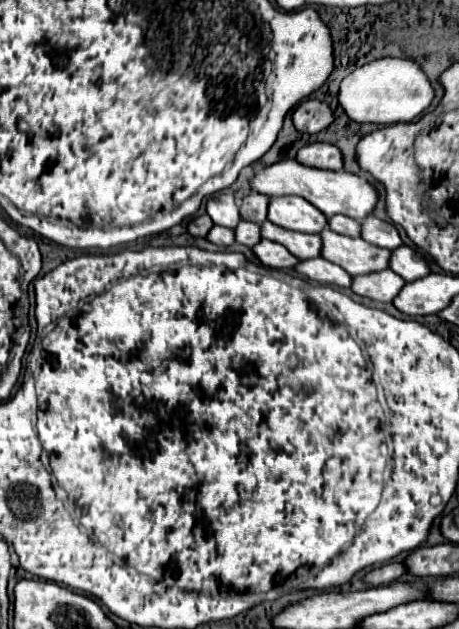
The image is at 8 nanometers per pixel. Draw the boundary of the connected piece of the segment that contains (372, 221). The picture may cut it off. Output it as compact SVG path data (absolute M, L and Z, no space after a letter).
M374 215L362 221L362 239L376 247L386 247L386 249L394 249L402 245L398 229L392 223L382 221Z

